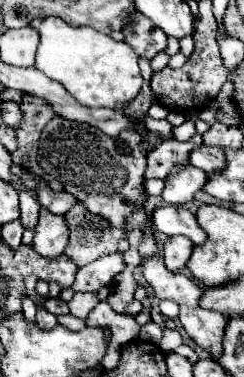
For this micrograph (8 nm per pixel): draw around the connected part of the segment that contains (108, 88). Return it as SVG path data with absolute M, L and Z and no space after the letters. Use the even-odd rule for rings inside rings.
M57 17L33 19L29 25L39 31L35 67L59 81L79 103L113 109L117 105L127 105L139 93L143 83L137 65L139 55L127 43L119 43L91 27L71 27Z

